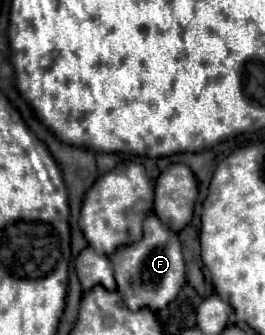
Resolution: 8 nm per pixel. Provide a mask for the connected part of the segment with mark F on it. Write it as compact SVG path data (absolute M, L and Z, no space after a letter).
M154 214L144 220L144 238L136 244L120 246L110 256L110 260L114 264L118 292L130 310L150 308L156 312L160 308L166 308L178 296L186 280L178 234L166 228Z

